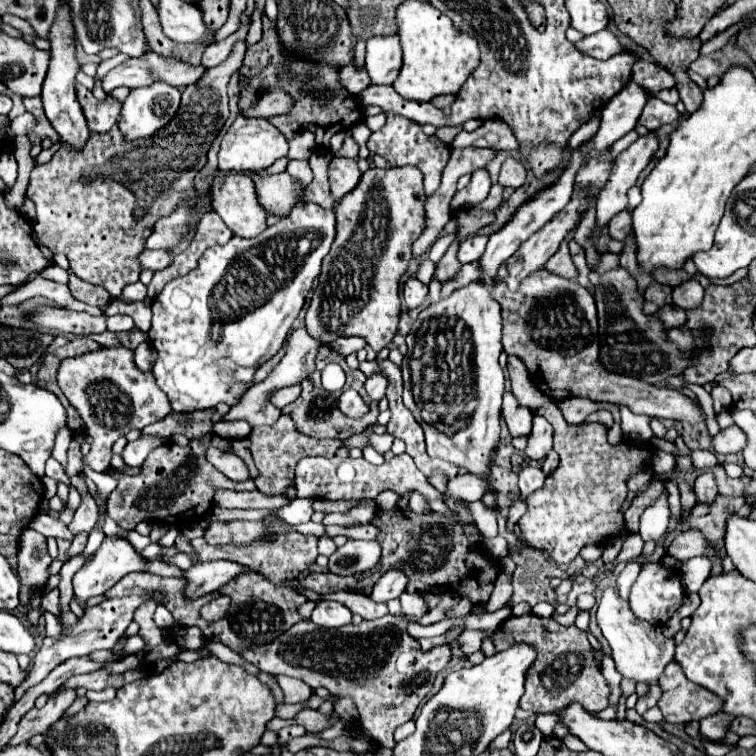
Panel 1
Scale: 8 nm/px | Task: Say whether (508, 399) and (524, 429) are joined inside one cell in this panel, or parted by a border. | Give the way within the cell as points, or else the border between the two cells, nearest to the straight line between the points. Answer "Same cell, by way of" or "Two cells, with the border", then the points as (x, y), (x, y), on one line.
Same cell, by way of (520, 428)

